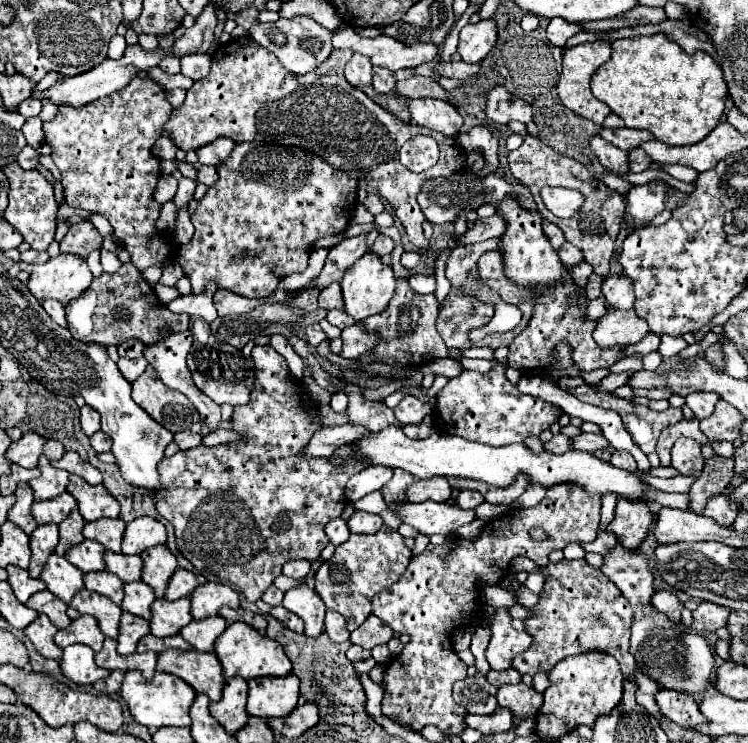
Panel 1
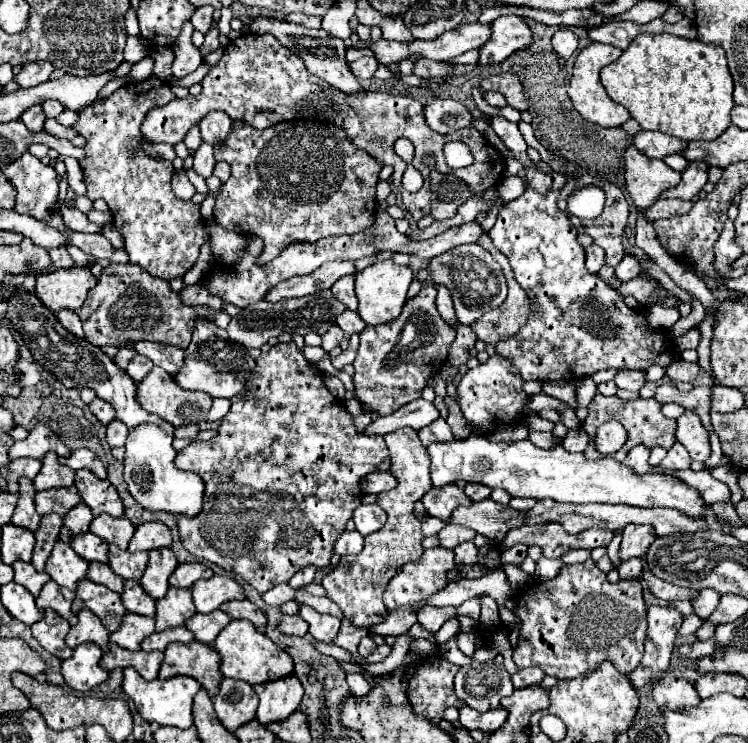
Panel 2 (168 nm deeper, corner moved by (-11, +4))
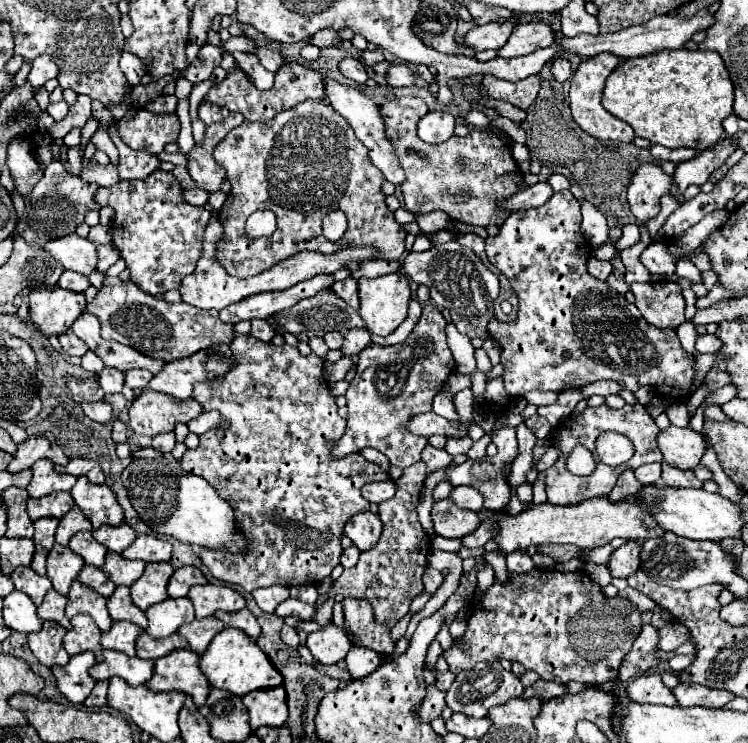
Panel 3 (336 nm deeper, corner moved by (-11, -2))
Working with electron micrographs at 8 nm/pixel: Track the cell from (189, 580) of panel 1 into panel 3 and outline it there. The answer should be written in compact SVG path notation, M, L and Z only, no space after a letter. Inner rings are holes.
M182 566L174 570L170 582L168 582L168 596L172 598L182 598L188 594L188 590L196 584L206 584L208 580L196 566Z

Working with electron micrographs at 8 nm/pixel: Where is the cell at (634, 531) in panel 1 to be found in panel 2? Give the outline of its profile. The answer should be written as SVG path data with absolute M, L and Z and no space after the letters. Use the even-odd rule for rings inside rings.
M628 524L622 532L622 544L620 544L620 560L628 560L628 558L642 558L646 554L646 550L650 548L650 544L654 542L656 534L650 528L644 526L636 526L636 524Z

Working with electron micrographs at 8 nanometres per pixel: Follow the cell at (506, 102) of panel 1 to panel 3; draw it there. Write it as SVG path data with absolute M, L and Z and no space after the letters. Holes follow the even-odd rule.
M484 76L482 84L486 88L486 94L496 100L510 102L512 106L520 110L528 110L528 106L536 100L536 94L540 90L540 76L528 76L520 82L506 82L498 80L494 76Z

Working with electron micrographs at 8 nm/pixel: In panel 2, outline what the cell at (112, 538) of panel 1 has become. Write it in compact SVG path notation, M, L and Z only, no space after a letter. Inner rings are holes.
M108 514L96 516L90 524L90 530L108 544L116 544L122 550L128 546L130 538L134 536L134 524L126 516L122 518L112 518Z

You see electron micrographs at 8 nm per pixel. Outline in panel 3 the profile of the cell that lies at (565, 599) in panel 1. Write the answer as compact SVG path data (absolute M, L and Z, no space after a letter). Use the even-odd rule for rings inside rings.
M534 568L532 572L522 574L522 576L510 574L510 580L506 584L494 582L494 586L490 586L488 592L482 594L482 598L472 600L472 616L468 618L468 630L466 630L466 634L460 640L456 640L454 646L448 652L444 652L444 656L446 656L446 662L450 664L452 672L470 670L476 662L496 662L496 660L506 658L506 660L518 660L526 670L534 670L542 680L552 680L552 682L558 682L558 684L566 684L570 680L582 682L582 684L606 684L606 682L618 680L618 670L620 670L620 666L622 666L624 656L628 654L628 650L632 650L632 642L636 640L636 634L640 634L640 628L642 628L642 612L630 600L626 600L622 596L614 596L614 598L604 596L602 588L584 570L576 570L576 572L554 572L554 570Z

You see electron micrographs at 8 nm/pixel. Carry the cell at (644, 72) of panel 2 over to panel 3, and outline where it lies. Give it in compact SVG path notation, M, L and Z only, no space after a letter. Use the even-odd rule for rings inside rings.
M662 50L650 56L638 56L624 60L606 80L602 106L616 118L628 122L636 136L650 140L652 144L662 144L666 148L694 148L704 152L724 138L722 120L732 114L732 82L728 70L714 50Z

